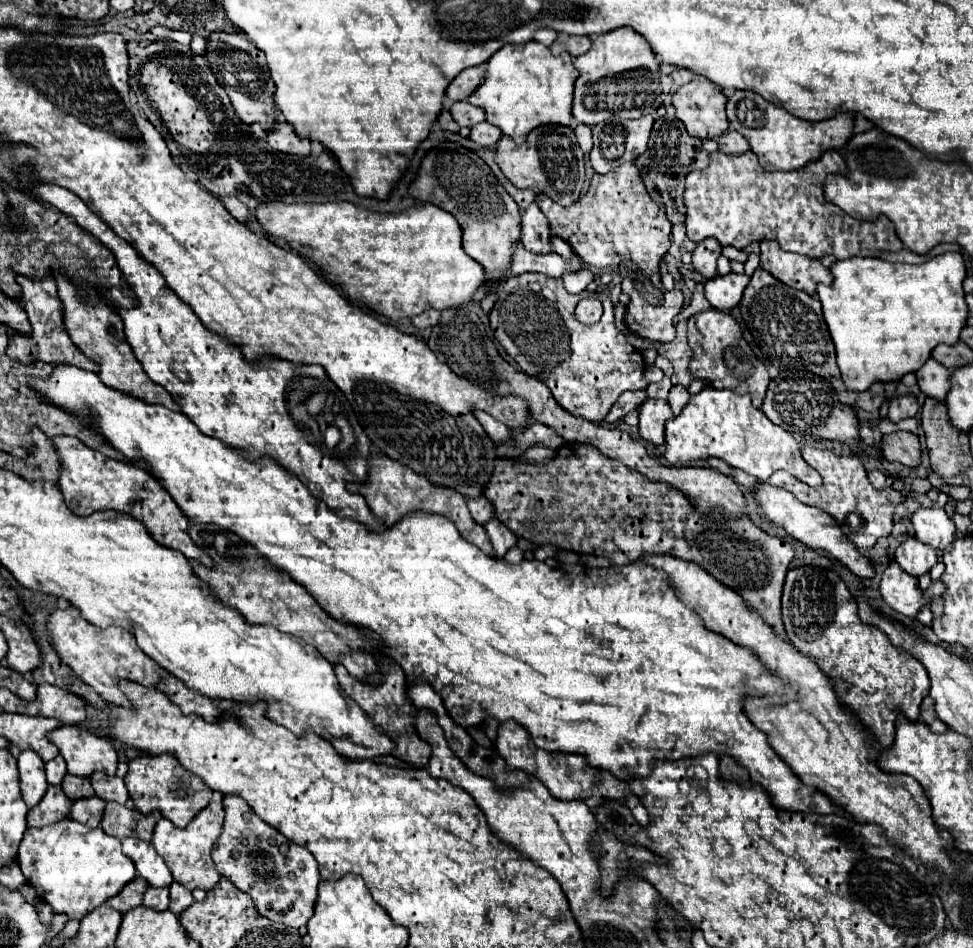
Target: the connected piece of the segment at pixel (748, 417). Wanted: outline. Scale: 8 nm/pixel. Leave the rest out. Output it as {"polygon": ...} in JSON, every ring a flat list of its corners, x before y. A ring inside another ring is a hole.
{"polygon":[[711,386,693,394,681,414,667,424,665,458,671,466,689,466,695,460,721,458,729,466,739,468,761,482,767,482,775,470,787,470,813,488,821,486,819,472,803,460,797,440,755,408,749,394,739,396,731,390,715,390]]}

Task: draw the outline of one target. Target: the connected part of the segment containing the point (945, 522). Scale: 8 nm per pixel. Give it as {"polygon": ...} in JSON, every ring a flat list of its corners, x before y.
{"polygon":[[921,508,911,516,915,536,935,550,949,552,955,542,955,524,941,508]]}

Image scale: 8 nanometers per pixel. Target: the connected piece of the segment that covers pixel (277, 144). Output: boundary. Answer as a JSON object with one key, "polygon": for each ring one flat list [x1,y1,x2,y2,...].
{"polygon":[[279,122,277,128,267,134,267,142,273,150,283,152,283,154,297,154,297,156,309,156,311,154,309,140,299,138,295,134,293,126,289,126,287,122]]}

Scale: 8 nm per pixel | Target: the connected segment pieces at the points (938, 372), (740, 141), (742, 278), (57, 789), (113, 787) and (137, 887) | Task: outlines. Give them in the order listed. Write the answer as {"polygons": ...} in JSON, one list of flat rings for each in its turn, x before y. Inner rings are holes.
{"polygons":[[[933,358,925,362,925,366,917,372,917,384,921,392,939,402,945,400,949,392,949,384,951,384,949,378,951,378,951,372,945,370,945,366,937,364]],[[727,130,723,136,717,138,717,142,719,142,719,150,729,156,739,156,739,154,751,150,749,142,735,130]],[[727,274,715,276,705,284,705,296,715,310,731,310,741,302,743,290,749,282,747,274]],[[49,786,41,802,29,810,27,822,31,828,43,828,53,822,59,822,69,816,71,812,71,800,65,796,61,786]],[[97,772,91,776,91,784,95,790,95,796,107,802,117,802,117,804,125,804,129,798,129,792,123,784,121,778,117,776,107,776,103,772]],[[137,878,137,880,133,880,131,884,127,884,117,896,113,896,107,904,109,904,111,908,115,908,117,912,125,914,125,912,129,912,129,910,141,906,143,894,145,894,147,888,149,888,149,884,147,884,145,880,143,880,143,884,141,884,141,880]]]}

